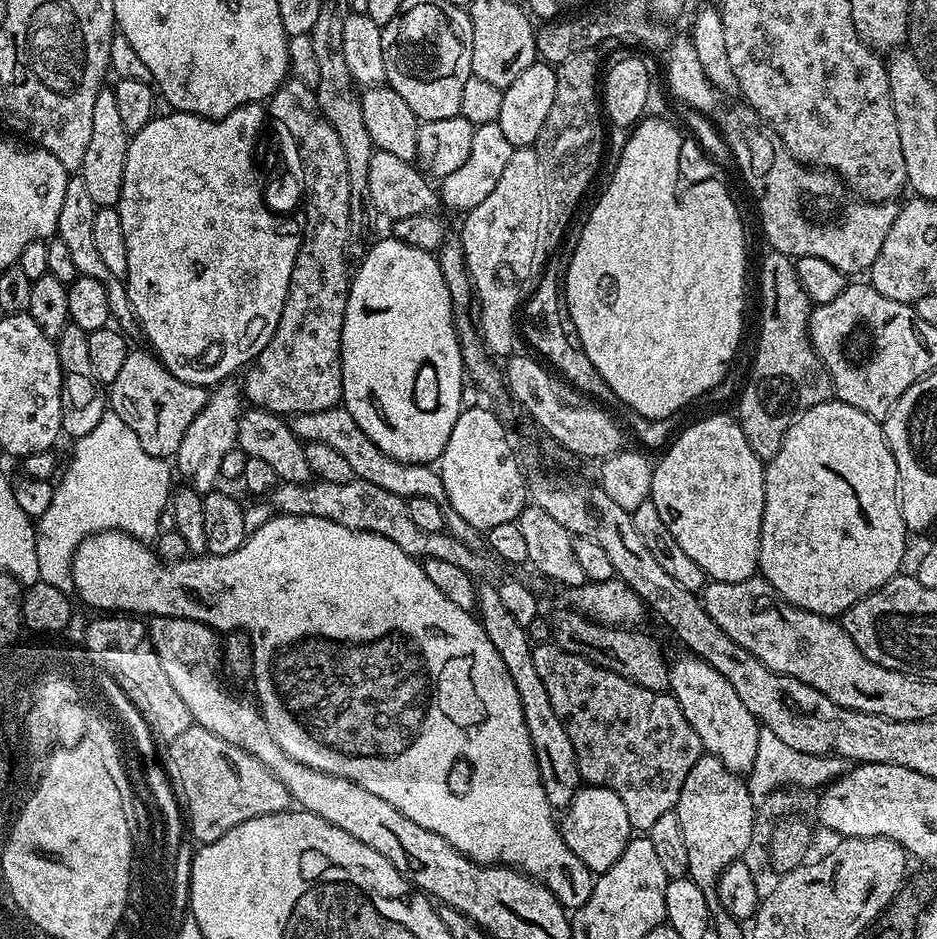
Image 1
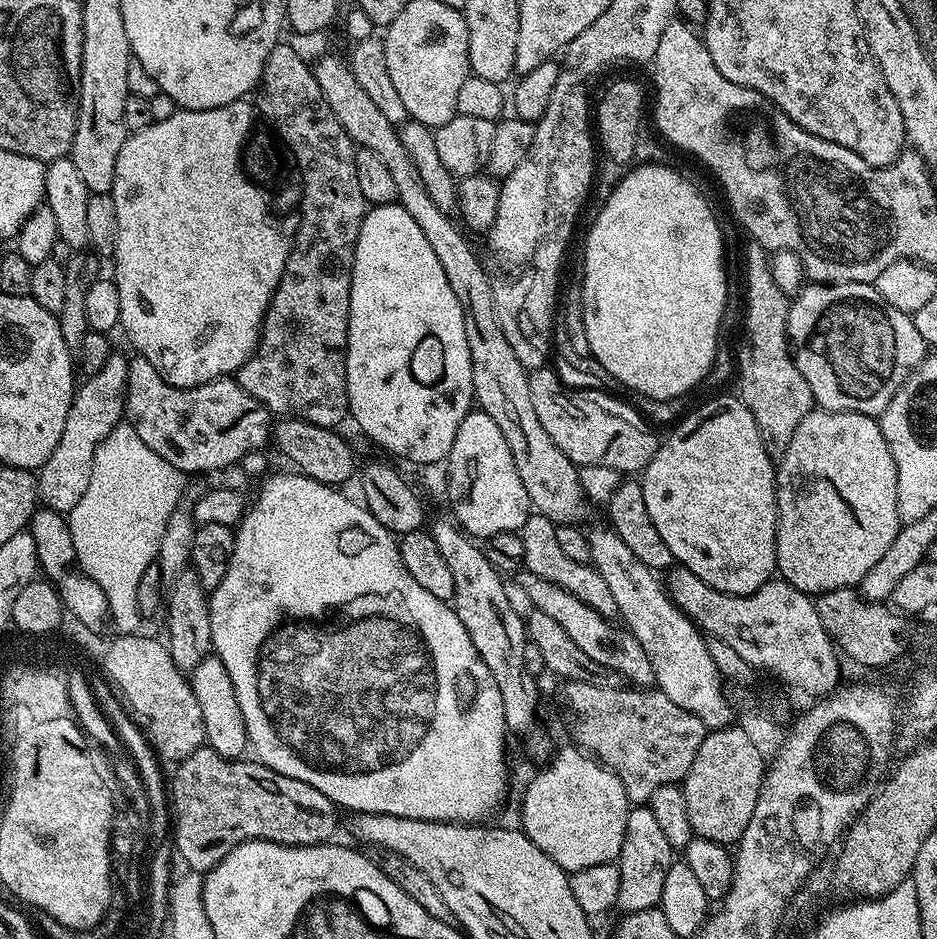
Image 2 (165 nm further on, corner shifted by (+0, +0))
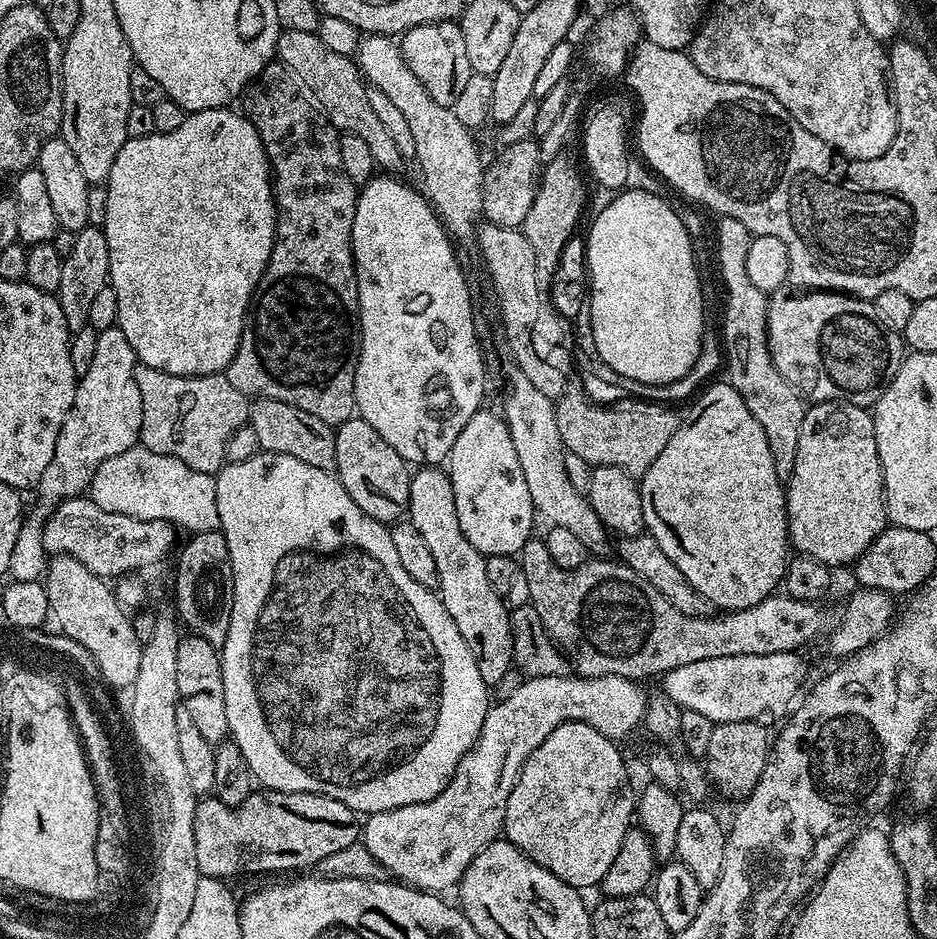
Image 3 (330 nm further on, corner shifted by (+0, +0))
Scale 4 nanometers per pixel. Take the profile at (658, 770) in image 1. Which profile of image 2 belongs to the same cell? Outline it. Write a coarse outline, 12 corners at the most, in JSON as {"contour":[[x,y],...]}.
{"contour":[[563,687],[569,741],[629,805],[684,781],[703,722],[659,690]]}

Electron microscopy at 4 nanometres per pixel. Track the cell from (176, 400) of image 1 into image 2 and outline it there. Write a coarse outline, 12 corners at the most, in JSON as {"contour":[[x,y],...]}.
{"contour":[[128,360],[126,412],[179,472],[239,464],[273,417],[232,378]]}

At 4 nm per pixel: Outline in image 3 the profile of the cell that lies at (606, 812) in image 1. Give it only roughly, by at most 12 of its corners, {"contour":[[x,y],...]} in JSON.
{"contour":[[566,722],[526,758],[502,829],[577,890],[634,824],[619,747]]}

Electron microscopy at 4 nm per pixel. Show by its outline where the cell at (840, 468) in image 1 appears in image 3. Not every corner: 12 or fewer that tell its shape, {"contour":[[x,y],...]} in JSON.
{"contour":[[813,403],[786,482],[801,556],[851,565],[889,527],[872,412]]}

